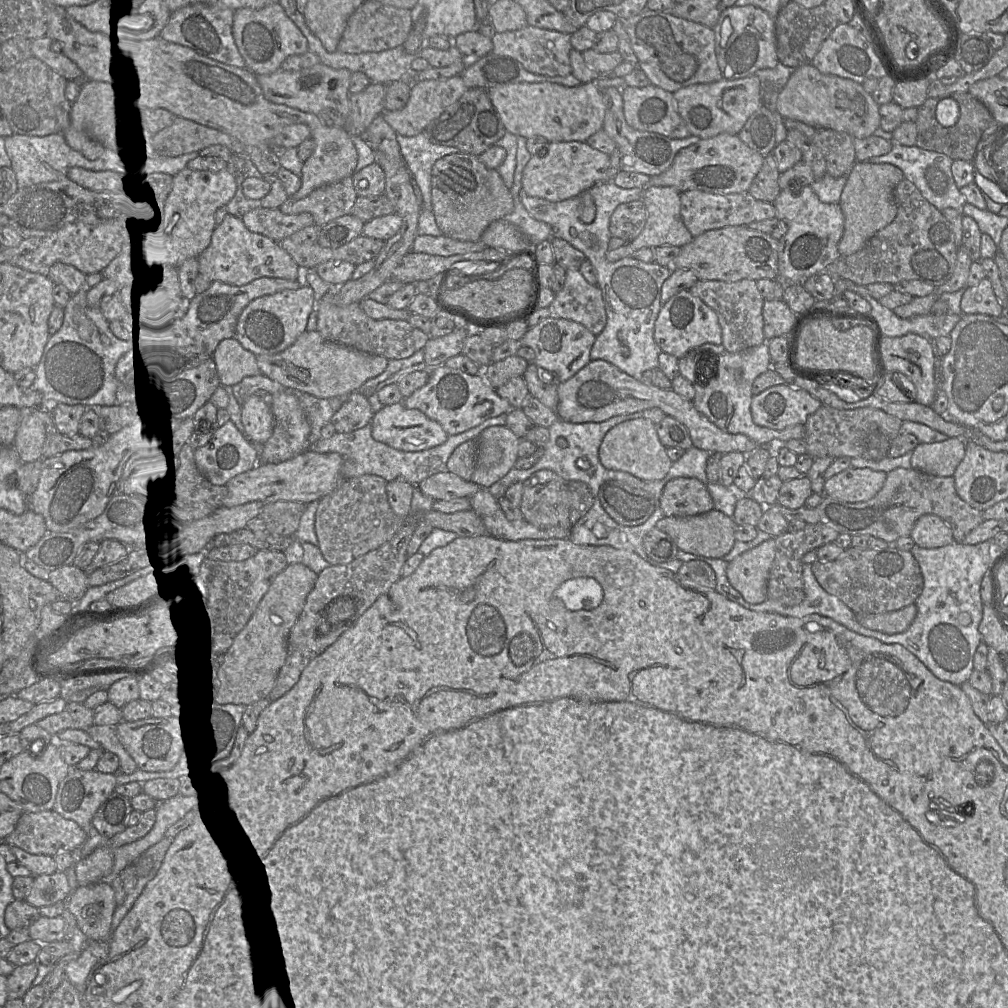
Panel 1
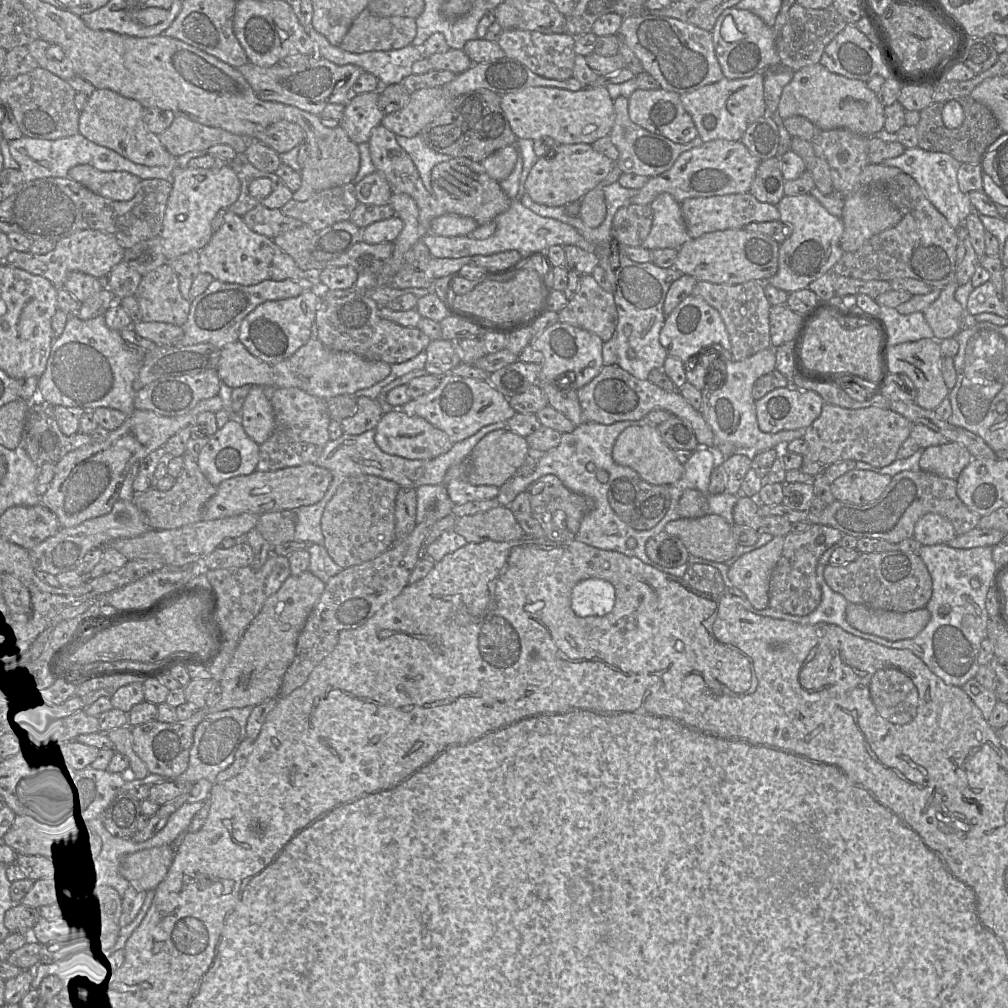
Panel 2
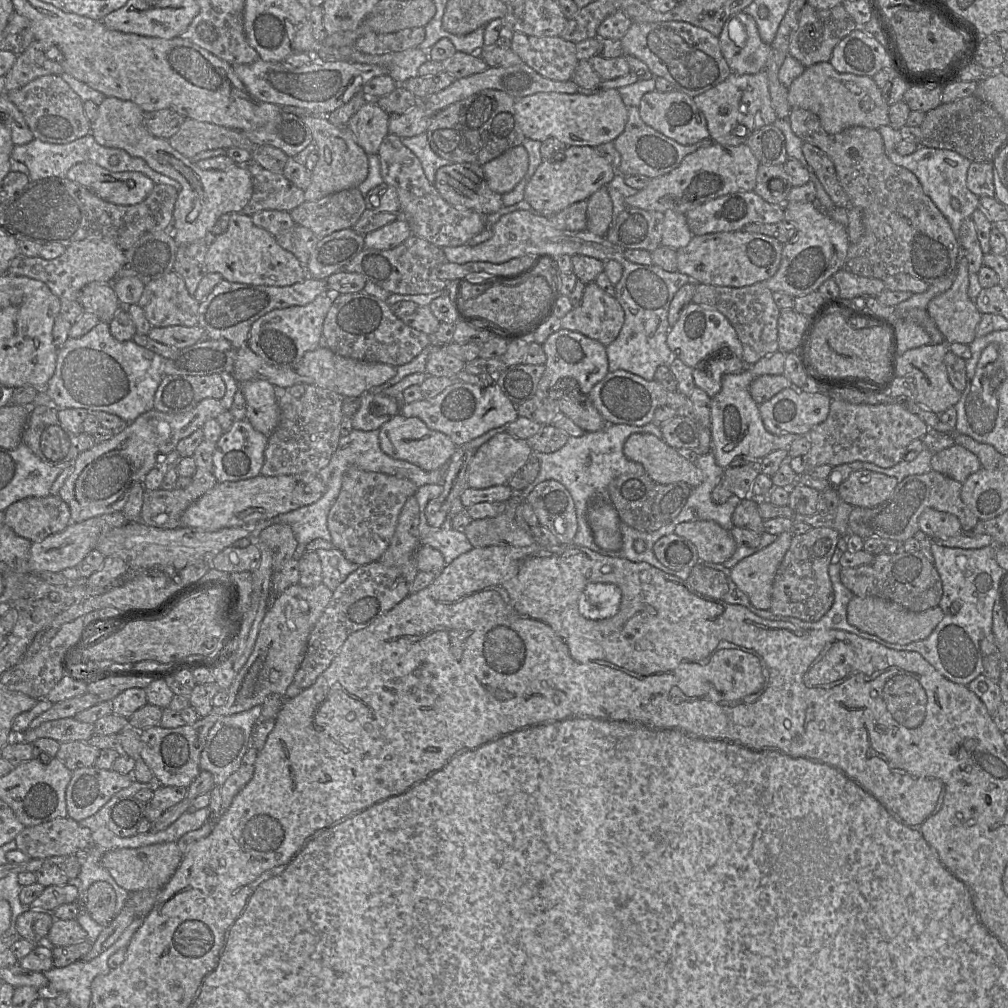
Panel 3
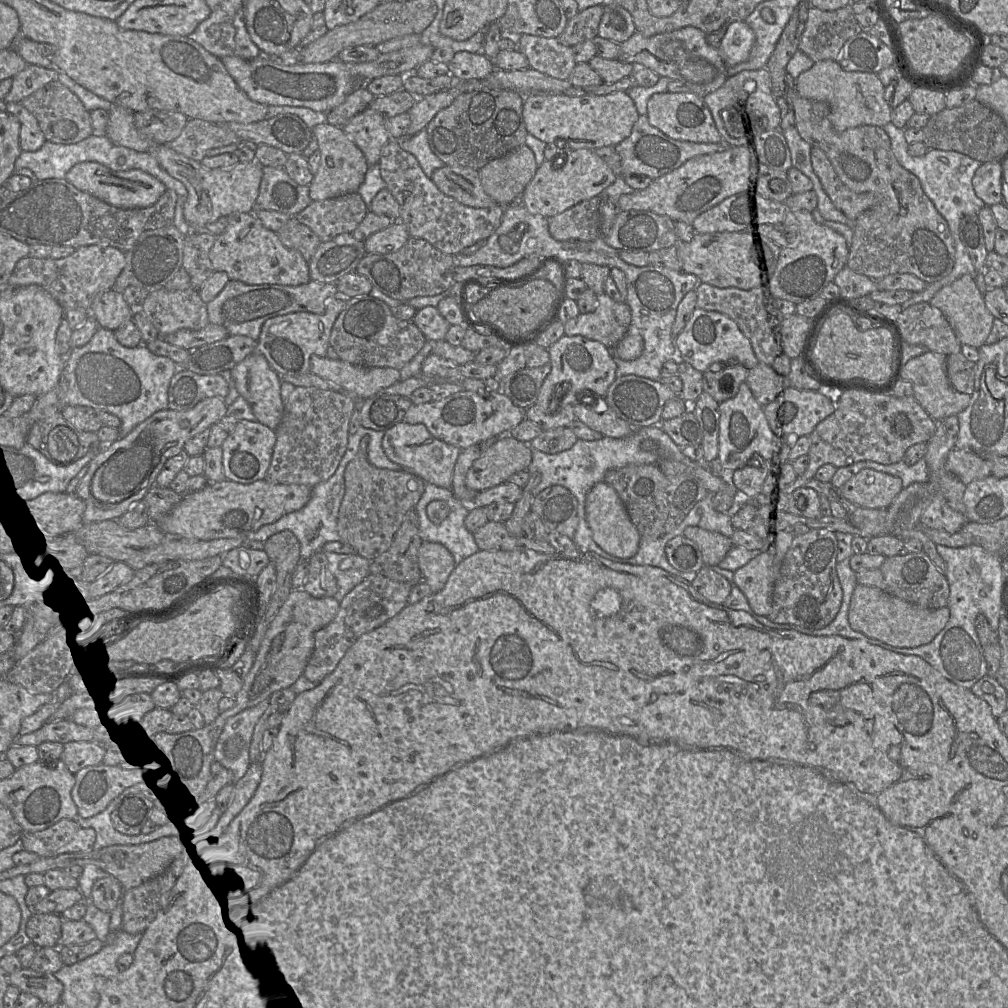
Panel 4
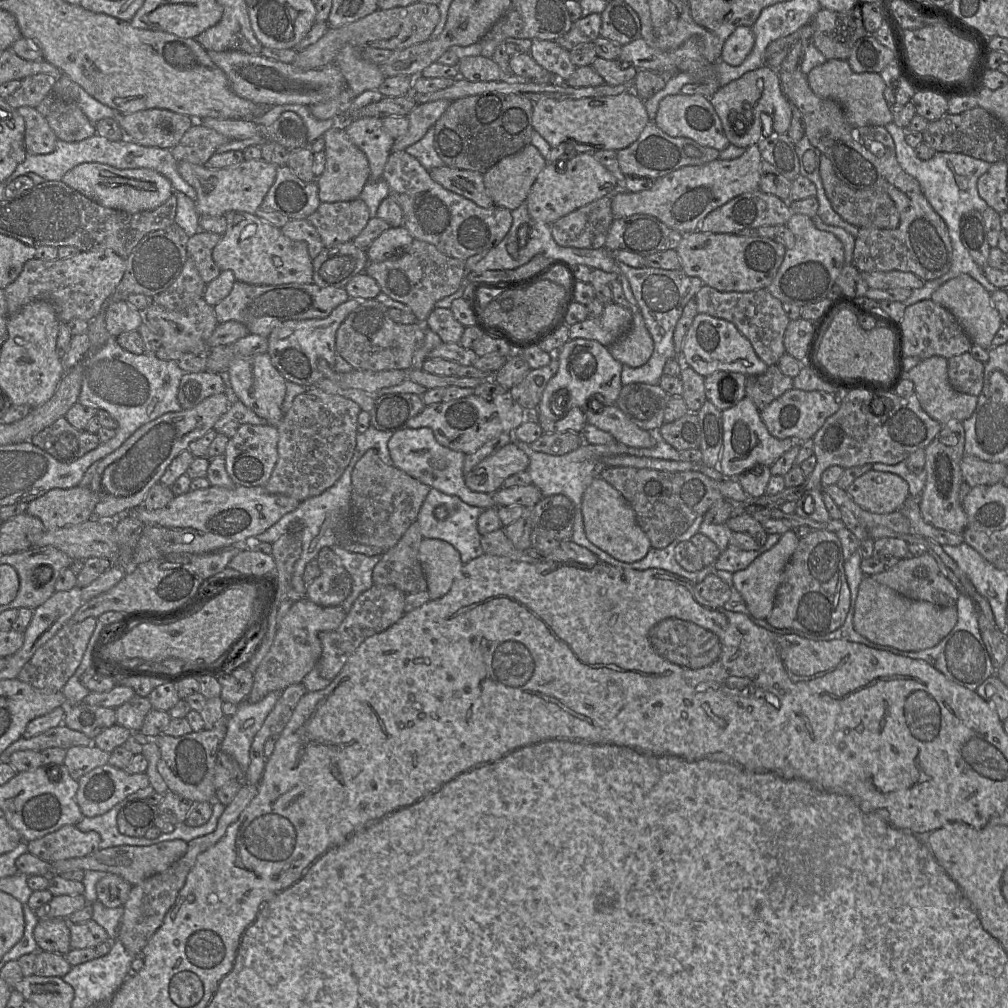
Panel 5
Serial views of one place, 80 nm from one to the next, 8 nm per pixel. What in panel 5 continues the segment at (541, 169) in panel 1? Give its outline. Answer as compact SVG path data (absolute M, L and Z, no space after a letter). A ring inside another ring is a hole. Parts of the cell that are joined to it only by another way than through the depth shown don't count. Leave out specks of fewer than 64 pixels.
M577 153L566 168L547 163L534 182L525 201L531 219L551 225L559 218L595 200L607 196L617 186L615 176L598 162L593 153Z

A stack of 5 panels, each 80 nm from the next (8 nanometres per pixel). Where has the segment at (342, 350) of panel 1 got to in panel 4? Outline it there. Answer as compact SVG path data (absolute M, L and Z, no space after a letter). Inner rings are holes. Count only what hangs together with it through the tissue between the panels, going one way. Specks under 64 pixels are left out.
M313 355L310 359L310 373L332 381L366 399L382 388L394 385L400 380L400 371L390 367L364 367Z

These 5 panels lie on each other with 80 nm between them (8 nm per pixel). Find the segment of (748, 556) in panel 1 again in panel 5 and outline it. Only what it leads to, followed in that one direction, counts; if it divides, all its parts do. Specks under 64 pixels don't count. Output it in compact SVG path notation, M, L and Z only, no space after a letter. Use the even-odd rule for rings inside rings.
M790 529L780 536L779 541L771 549L758 556L746 569L733 573L734 587L741 594L754 617L766 619L770 615L782 574L797 548L799 540L794 530Z

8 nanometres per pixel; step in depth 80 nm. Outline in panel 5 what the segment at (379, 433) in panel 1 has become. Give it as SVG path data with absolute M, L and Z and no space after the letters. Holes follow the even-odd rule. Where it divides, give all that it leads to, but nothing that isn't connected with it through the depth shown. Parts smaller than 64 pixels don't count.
M410 428L393 432L388 442L388 449L393 465L416 480L435 488L445 494L459 497L465 503L481 509L494 508L497 505L491 494L472 491L465 484L463 463L466 454L451 450L441 445L435 438L431 428Z

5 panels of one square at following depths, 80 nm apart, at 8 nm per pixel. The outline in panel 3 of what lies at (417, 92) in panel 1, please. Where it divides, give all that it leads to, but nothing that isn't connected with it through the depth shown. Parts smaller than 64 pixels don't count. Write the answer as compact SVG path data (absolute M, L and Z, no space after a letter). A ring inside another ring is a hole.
M422 100L403 114L389 116L388 131L400 138L413 137L426 132L432 119Z

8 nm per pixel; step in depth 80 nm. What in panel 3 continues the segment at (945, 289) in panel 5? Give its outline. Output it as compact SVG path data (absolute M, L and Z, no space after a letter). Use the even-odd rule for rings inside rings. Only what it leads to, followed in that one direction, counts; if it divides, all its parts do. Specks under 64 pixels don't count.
M966 256L958 262L957 257L957 274L953 285L950 289L932 299L926 308L930 317L936 323L938 329L945 338L945 343L962 343L970 345L976 338L976 328L981 320L982 314L977 309L968 295L969 272L968 261Z

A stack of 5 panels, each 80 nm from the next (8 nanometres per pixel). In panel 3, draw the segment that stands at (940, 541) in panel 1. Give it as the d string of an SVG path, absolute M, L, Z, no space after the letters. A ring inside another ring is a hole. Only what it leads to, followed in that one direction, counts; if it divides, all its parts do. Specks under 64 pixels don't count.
M932 508L925 509L920 515L919 530L931 539L946 539L962 532L961 523L955 515Z

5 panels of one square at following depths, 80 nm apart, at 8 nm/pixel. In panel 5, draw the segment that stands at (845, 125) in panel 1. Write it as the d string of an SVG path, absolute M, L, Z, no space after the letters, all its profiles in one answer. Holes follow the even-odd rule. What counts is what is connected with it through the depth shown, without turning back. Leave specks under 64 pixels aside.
M831 59L806 75L812 91L820 97L838 102L844 110L847 121L853 127L885 127L893 122L893 112L884 97L886 84L879 73L856 73L847 60Z

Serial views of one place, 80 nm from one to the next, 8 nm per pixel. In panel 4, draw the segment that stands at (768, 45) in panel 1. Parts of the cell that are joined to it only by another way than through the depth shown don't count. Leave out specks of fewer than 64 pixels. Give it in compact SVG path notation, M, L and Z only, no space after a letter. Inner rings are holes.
M746 21L731 23L721 40L719 52L727 66L745 62L755 42L755 34Z

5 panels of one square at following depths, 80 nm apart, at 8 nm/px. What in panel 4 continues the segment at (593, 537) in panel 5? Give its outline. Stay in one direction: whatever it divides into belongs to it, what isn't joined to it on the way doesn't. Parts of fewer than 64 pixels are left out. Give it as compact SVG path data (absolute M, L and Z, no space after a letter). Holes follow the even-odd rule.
M604 480L596 483L587 493L585 515L594 542L606 553L619 558L630 558L637 553L641 535L615 489Z

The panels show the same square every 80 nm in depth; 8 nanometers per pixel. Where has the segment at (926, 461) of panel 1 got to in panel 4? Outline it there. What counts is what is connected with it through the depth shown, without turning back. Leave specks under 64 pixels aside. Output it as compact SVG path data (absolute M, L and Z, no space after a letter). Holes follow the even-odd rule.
M957 448L949 452L945 470L954 474L965 485L992 475L991 467L982 455Z

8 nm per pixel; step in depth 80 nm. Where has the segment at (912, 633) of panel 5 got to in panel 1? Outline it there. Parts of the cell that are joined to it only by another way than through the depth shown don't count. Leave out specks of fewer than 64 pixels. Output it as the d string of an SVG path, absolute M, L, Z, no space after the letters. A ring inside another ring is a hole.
M911 604L902 609L882 614L857 615L859 623L870 630L888 635L905 632L917 616L917 607Z

